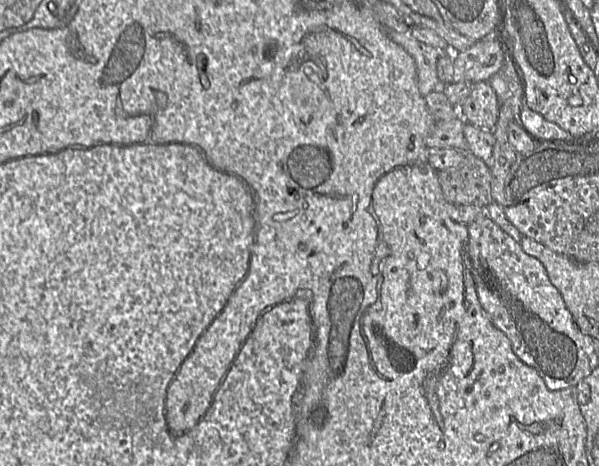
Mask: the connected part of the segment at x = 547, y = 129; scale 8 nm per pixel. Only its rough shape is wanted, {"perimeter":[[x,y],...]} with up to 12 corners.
{"perimeter":[[524,95],[522,125],[537,142],[576,140],[556,123],[530,109]]}

